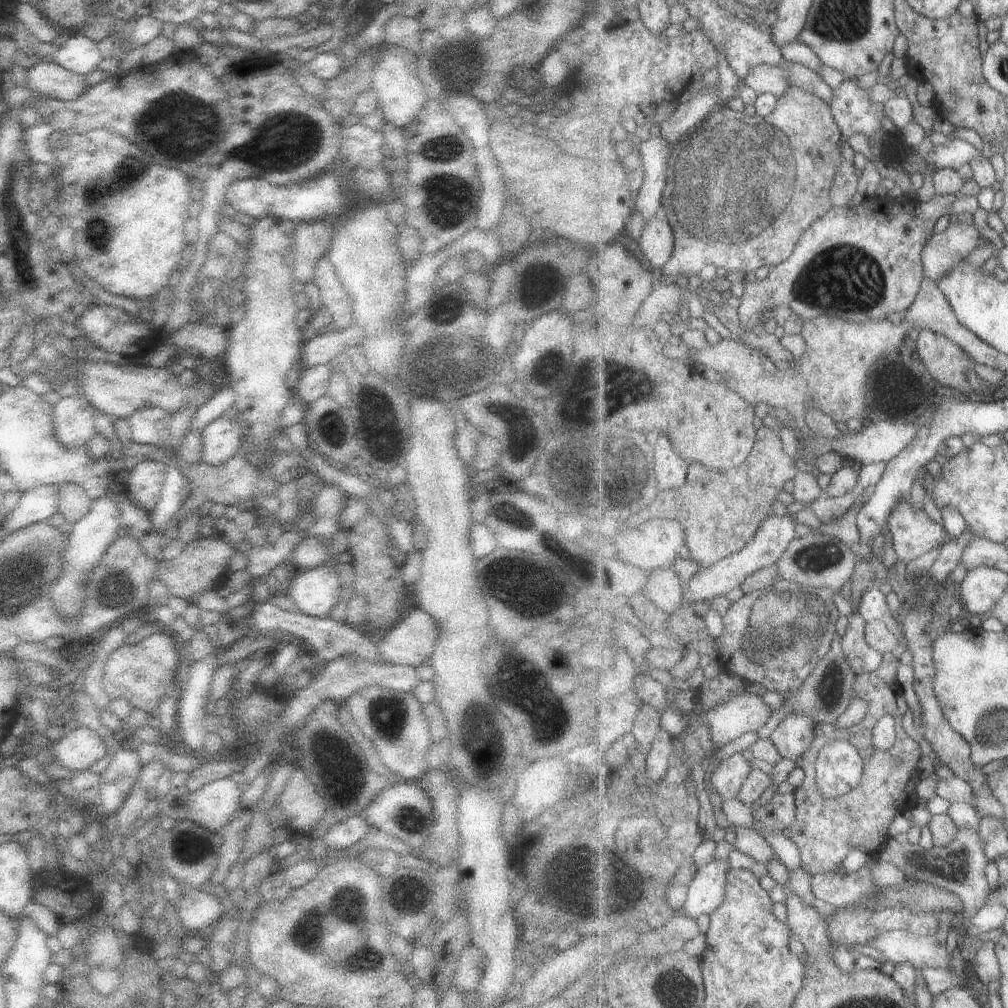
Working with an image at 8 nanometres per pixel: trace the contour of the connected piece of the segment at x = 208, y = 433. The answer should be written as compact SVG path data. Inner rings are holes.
M229 416L212 420L202 432L203 460L212 466L226 464L235 454L240 454L243 434L240 425Z

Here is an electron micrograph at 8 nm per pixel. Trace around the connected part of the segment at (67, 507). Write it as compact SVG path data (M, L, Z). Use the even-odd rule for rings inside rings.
M66 482L55 486L58 488L58 513L64 516L66 527L71 527L80 522L95 503L83 486Z

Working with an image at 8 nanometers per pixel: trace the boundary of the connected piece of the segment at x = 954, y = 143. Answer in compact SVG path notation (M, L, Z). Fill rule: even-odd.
M948 138L944 144L935 146L928 154L928 162L936 166L937 170L960 170L964 164L971 163L974 158L980 158L982 150L978 150L975 144L960 138Z

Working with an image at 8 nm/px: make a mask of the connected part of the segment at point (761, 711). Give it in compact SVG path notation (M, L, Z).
M741 692L730 702L708 710L704 718L696 714L696 710L691 716L693 720L698 720L699 725L708 727L713 736L712 748L717 749L734 740L740 740L748 732L759 732L775 711L766 704L763 696Z

